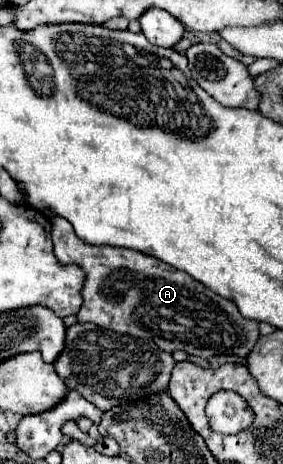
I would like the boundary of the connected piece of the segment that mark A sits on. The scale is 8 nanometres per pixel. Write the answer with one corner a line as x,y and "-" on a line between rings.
53,217
51,235
57,261
61,265
77,265
85,273
81,289
83,307
77,313
79,321
91,321
117,333
153,341
159,349
169,353
181,349
205,359
213,355
247,357
255,347
259,323
241,317
231,301
209,291
191,275
135,249
89,245
81,241
71,223
61,217

